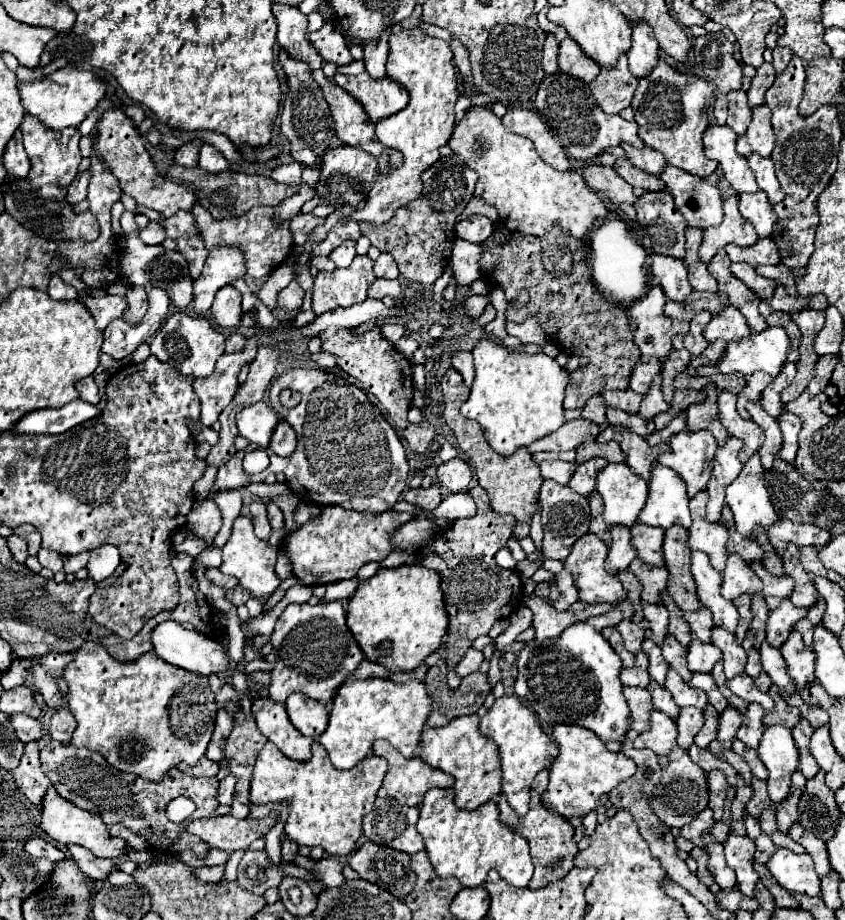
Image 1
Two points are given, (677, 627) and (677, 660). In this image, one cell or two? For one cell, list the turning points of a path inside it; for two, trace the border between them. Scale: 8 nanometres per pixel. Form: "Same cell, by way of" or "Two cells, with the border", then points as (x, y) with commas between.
Two cells, with the border (668, 634), (676, 637), (676, 639), (685, 648), (687, 648)

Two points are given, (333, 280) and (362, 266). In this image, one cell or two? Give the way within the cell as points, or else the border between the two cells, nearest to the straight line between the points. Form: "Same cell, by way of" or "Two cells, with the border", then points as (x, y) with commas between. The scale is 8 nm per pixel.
Same cell, by way of (349, 277)

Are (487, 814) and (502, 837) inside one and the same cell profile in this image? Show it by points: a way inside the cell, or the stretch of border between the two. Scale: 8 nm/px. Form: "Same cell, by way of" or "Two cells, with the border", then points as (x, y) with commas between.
Same cell, by way of (494, 826)

